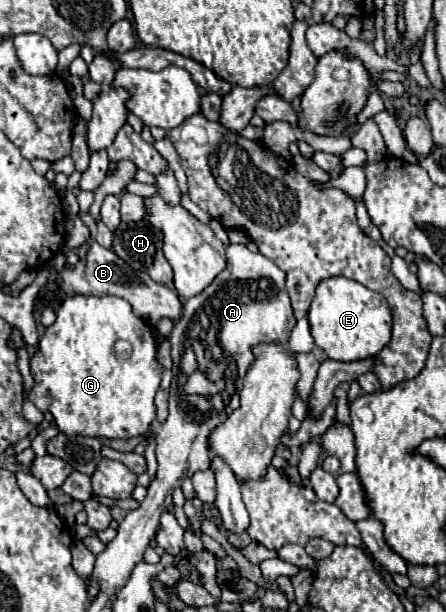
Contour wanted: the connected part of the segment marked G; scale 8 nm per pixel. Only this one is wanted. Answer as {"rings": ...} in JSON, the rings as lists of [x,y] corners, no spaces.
{"rings":[[[67,296],[57,310],[53,326],[39,340],[39,352],[31,358],[35,386],[29,400],[41,410],[51,412],[63,434],[85,434],[97,438],[135,438],[143,436],[157,416],[155,392],[161,382],[163,366],[157,362],[155,330],[133,314],[129,302],[119,296]]]}

